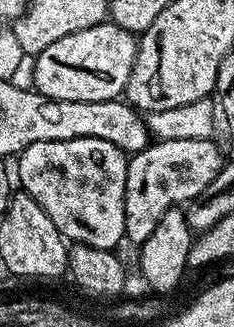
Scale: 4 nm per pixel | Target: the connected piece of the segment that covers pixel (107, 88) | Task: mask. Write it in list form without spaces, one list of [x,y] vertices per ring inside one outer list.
[[[109,21],[70,33],[33,56],[33,90],[60,101],[108,101],[119,98],[128,85],[137,52],[135,32],[120,29]]]

